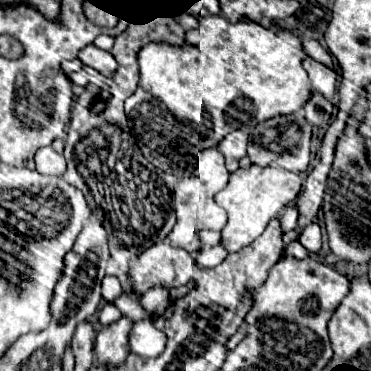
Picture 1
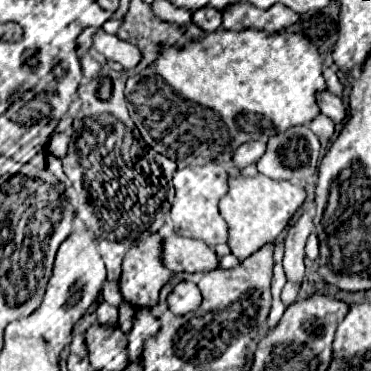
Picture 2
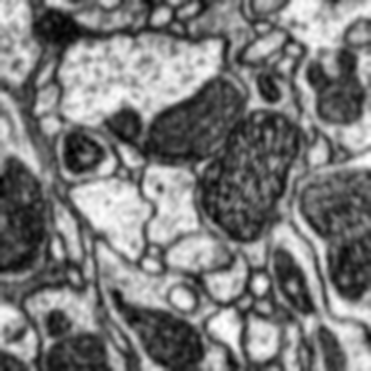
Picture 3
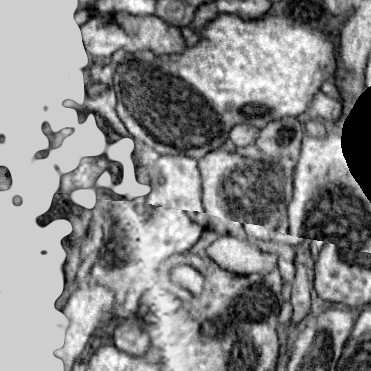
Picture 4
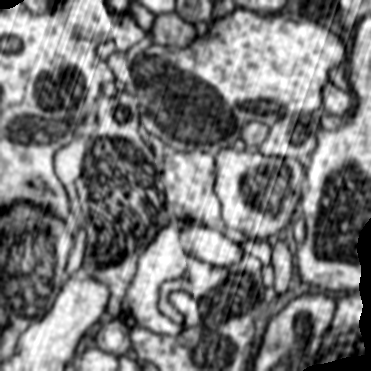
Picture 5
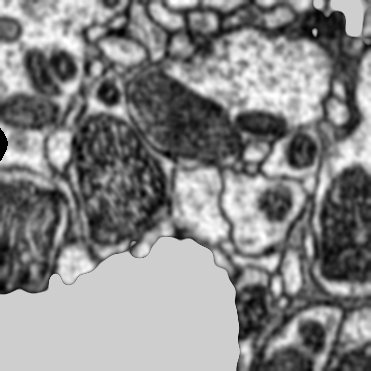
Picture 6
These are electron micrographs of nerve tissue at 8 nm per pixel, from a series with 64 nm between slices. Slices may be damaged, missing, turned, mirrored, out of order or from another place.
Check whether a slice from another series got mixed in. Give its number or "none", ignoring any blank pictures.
none

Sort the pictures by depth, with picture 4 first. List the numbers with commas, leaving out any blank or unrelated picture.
4, 5, 6, 2, 3, 1

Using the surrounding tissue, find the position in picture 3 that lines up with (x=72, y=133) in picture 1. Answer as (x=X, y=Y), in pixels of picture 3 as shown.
(x=298, y=120)

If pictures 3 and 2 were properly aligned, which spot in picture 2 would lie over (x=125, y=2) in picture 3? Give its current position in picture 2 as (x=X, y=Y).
(x=245, y=2)

